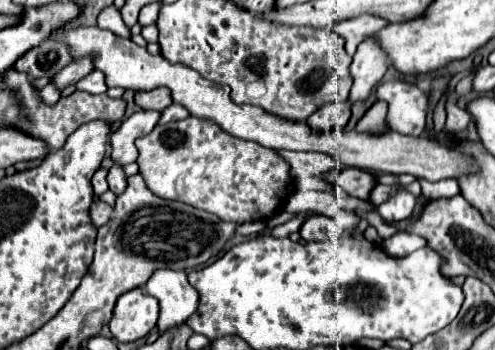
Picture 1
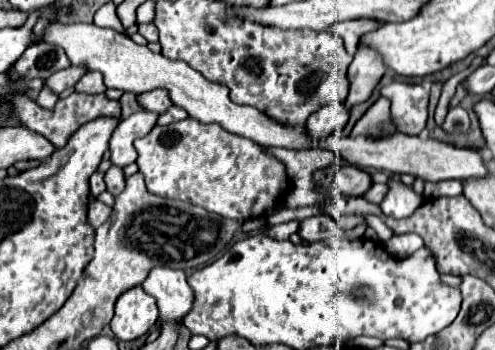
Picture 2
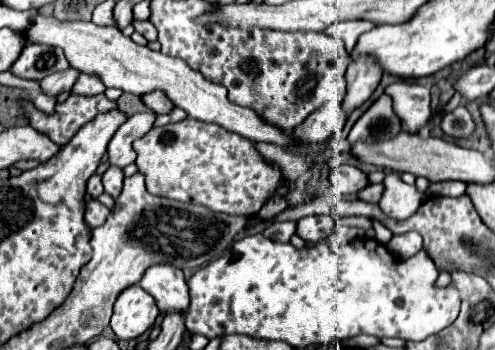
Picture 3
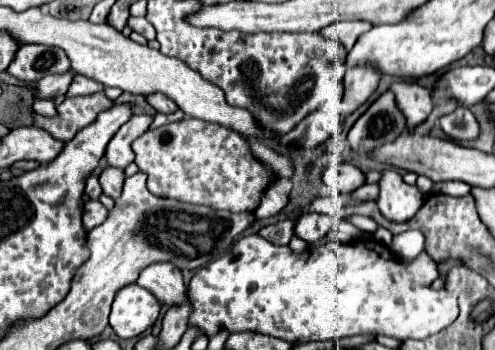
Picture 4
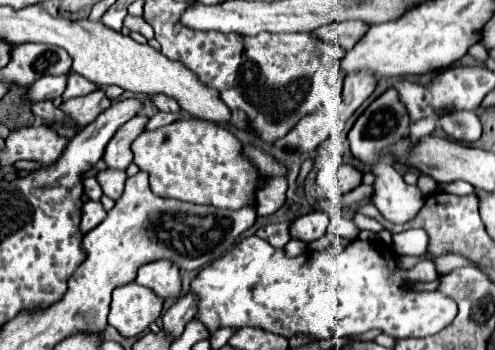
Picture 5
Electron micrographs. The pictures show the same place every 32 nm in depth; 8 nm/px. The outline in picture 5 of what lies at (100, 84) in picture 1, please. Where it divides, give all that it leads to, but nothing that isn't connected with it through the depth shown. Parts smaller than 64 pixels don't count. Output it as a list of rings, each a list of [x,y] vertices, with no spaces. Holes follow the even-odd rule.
[[[70,72],[70,74],[68,74],[66,90],[64,90],[64,94],[62,94],[62,102],[70,100],[70,98],[74,98],[74,96],[84,96],[84,94],[96,90],[96,88],[100,88],[100,86],[98,86],[98,84],[92,84],[90,80],[86,80],[84,76],[80,76],[80,74],[76,74],[76,72]]]

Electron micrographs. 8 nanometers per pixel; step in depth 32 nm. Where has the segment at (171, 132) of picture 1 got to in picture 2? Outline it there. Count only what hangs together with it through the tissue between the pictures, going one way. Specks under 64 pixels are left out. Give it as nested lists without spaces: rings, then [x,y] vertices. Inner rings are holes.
[[[186,118],[168,126],[154,126],[144,138],[134,142],[134,148],[148,192],[190,202],[220,216],[238,220],[258,218],[282,200],[290,188],[282,162],[266,154],[256,142],[226,132],[218,124]]]

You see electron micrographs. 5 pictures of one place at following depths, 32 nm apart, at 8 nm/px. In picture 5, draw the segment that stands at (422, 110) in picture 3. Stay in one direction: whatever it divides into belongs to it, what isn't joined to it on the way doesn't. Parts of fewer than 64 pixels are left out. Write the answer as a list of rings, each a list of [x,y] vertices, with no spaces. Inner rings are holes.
[[[400,80],[394,84],[394,88],[400,92],[400,98],[404,100],[410,120],[418,120],[420,116],[420,104],[424,104],[424,88],[418,84],[412,84],[408,80]]]

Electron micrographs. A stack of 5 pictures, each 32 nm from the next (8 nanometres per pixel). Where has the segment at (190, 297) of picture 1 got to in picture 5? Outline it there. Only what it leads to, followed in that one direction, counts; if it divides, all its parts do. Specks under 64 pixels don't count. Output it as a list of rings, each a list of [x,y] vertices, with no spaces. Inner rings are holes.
[[[154,260],[154,262],[142,264],[138,268],[138,274],[136,274],[134,282],[154,290],[162,298],[176,296],[182,290],[178,268],[170,260]]]

